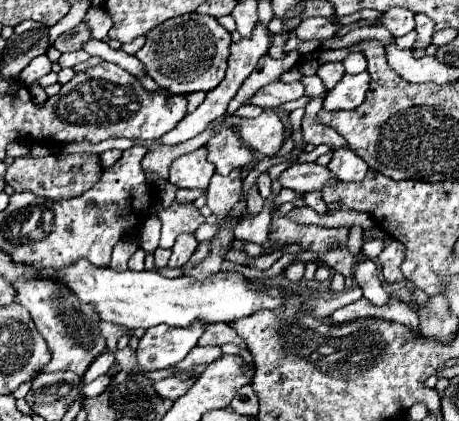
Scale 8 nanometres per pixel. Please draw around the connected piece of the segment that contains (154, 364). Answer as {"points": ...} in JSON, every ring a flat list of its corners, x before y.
{"points":[[192,323,192,327,150,327,140,339,136,351,138,371,134,373,156,371,176,365,190,353,192,347,196,347,200,335,204,333,204,327,204,323]]}

